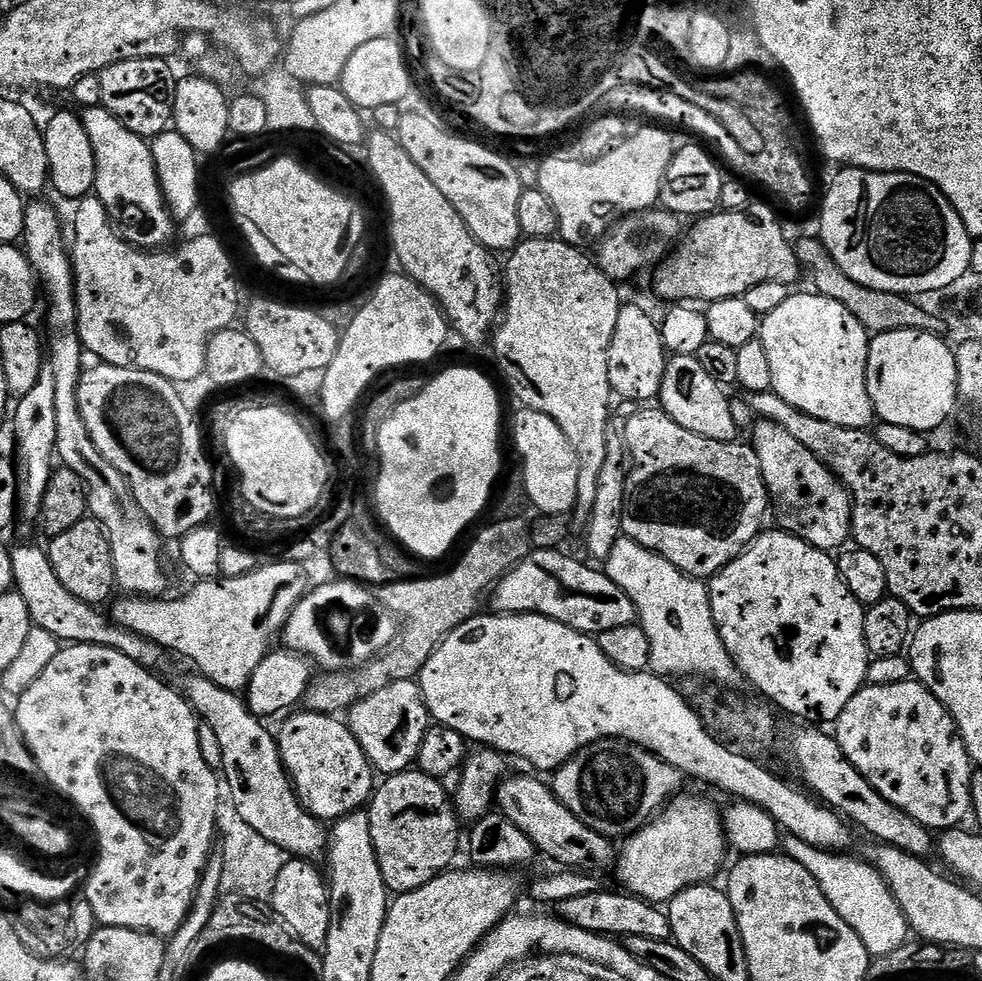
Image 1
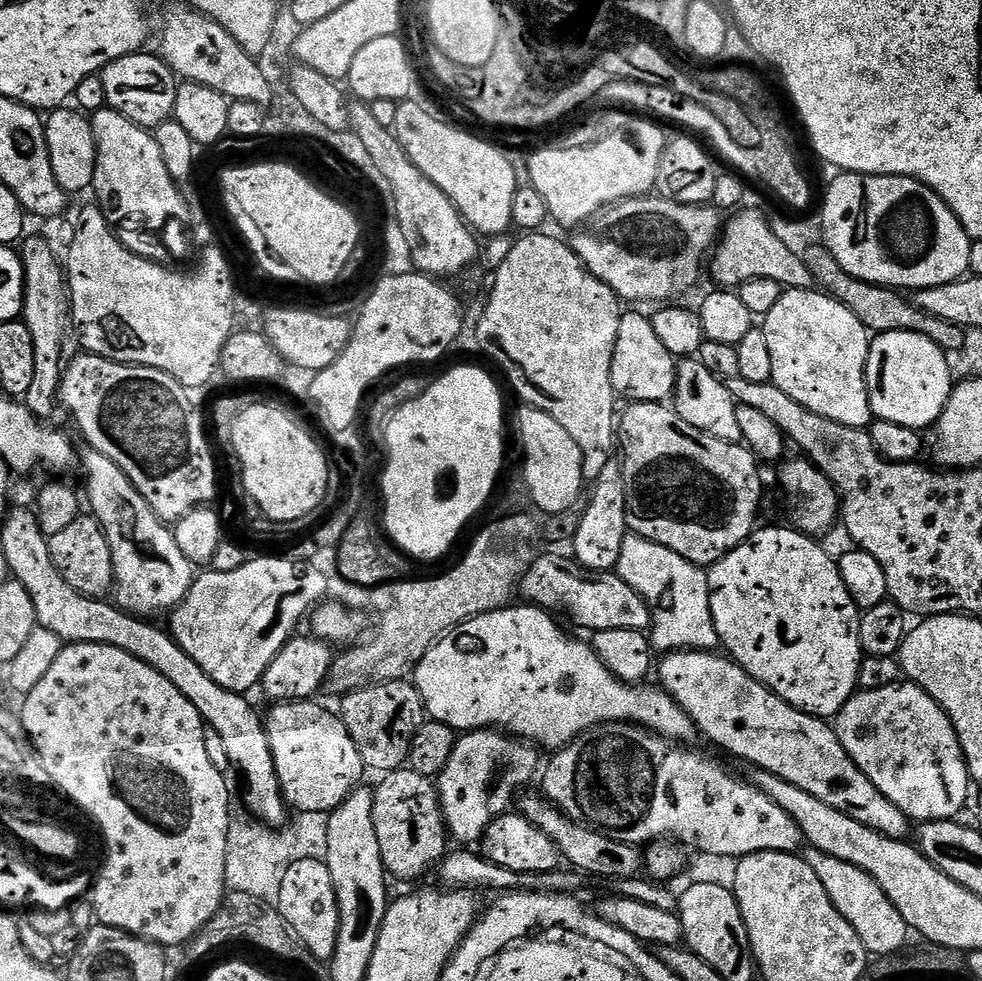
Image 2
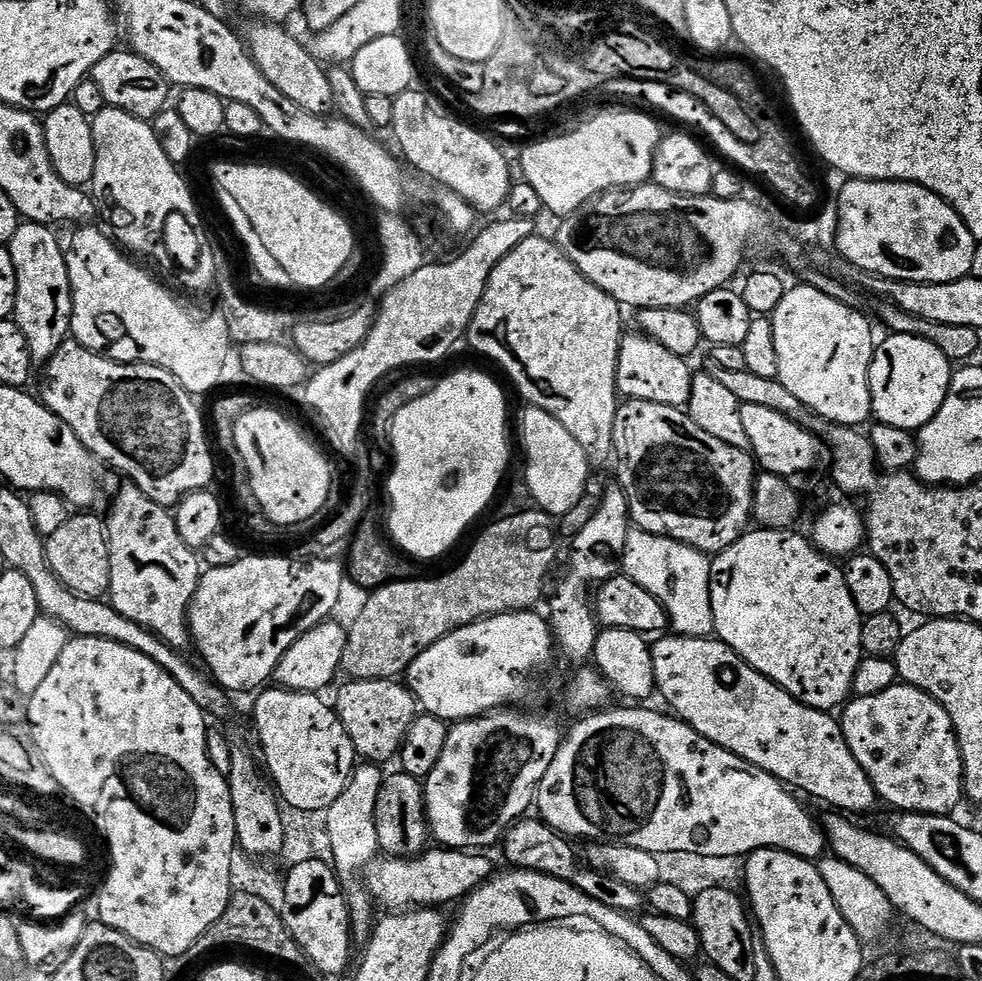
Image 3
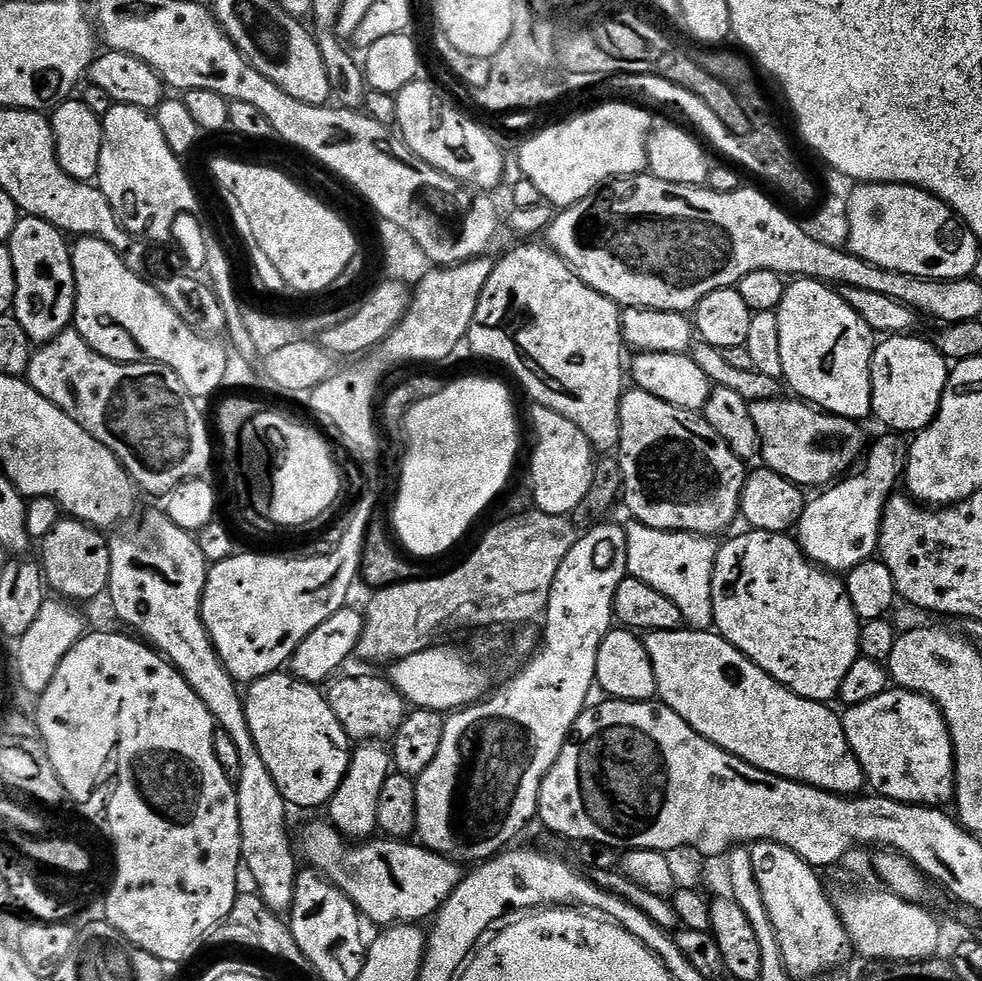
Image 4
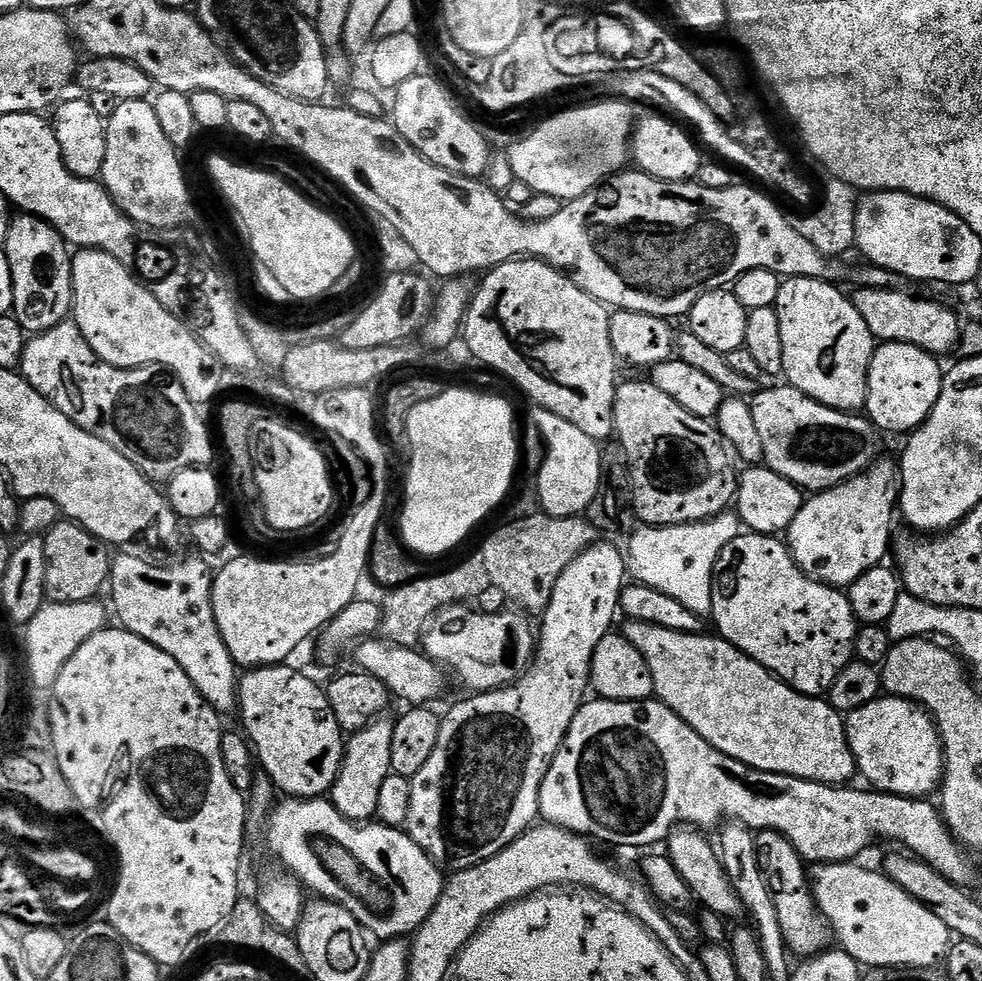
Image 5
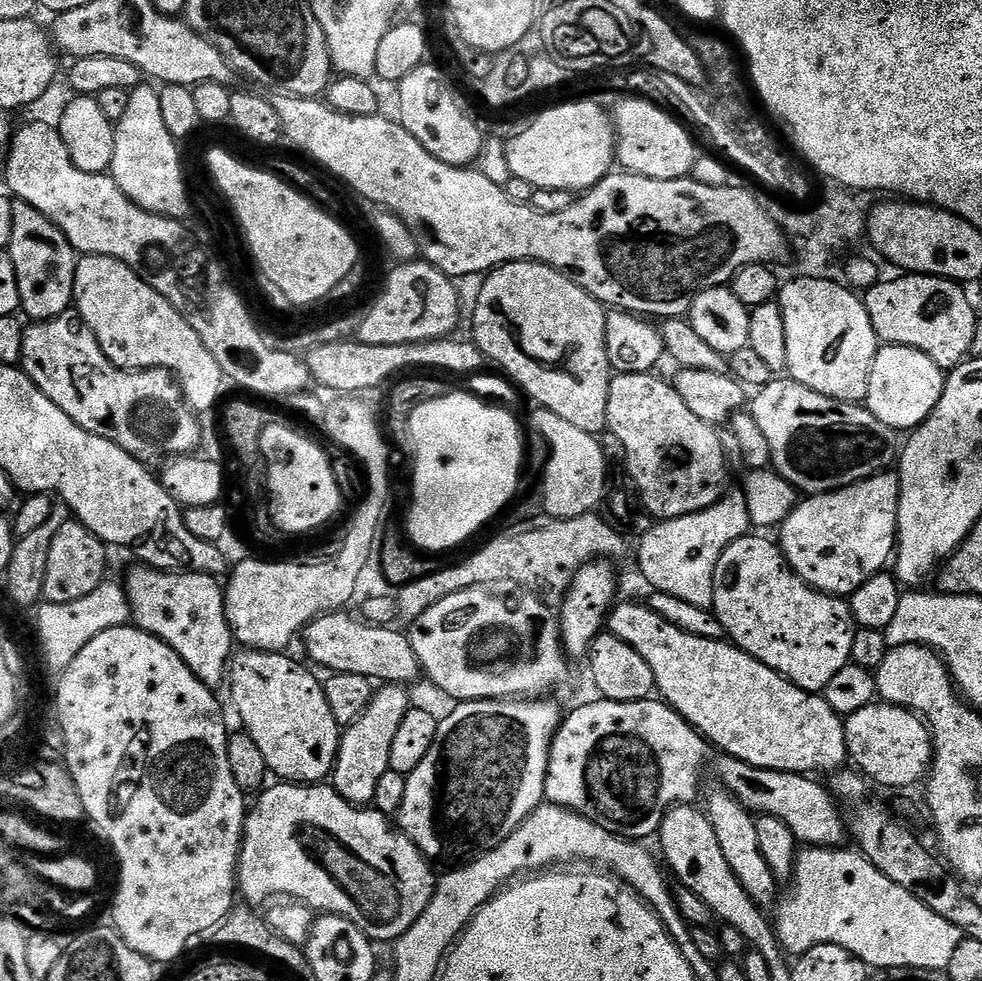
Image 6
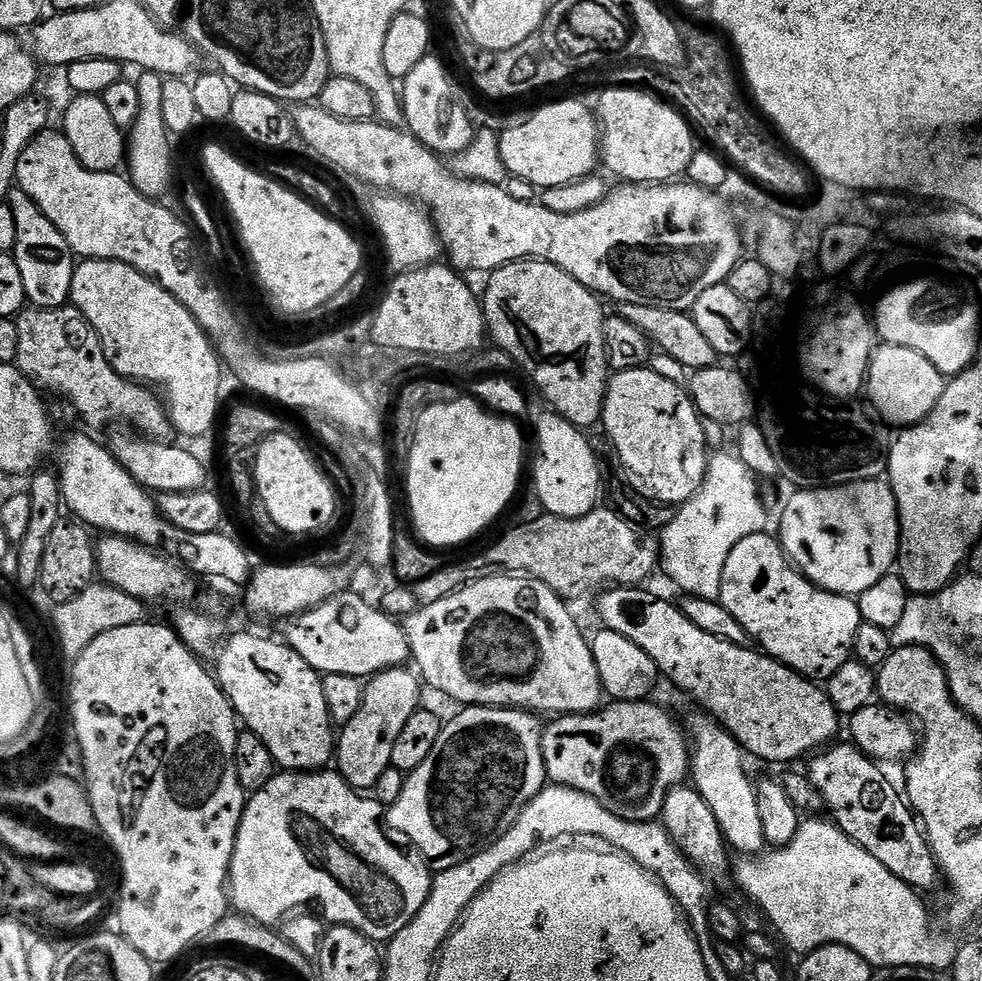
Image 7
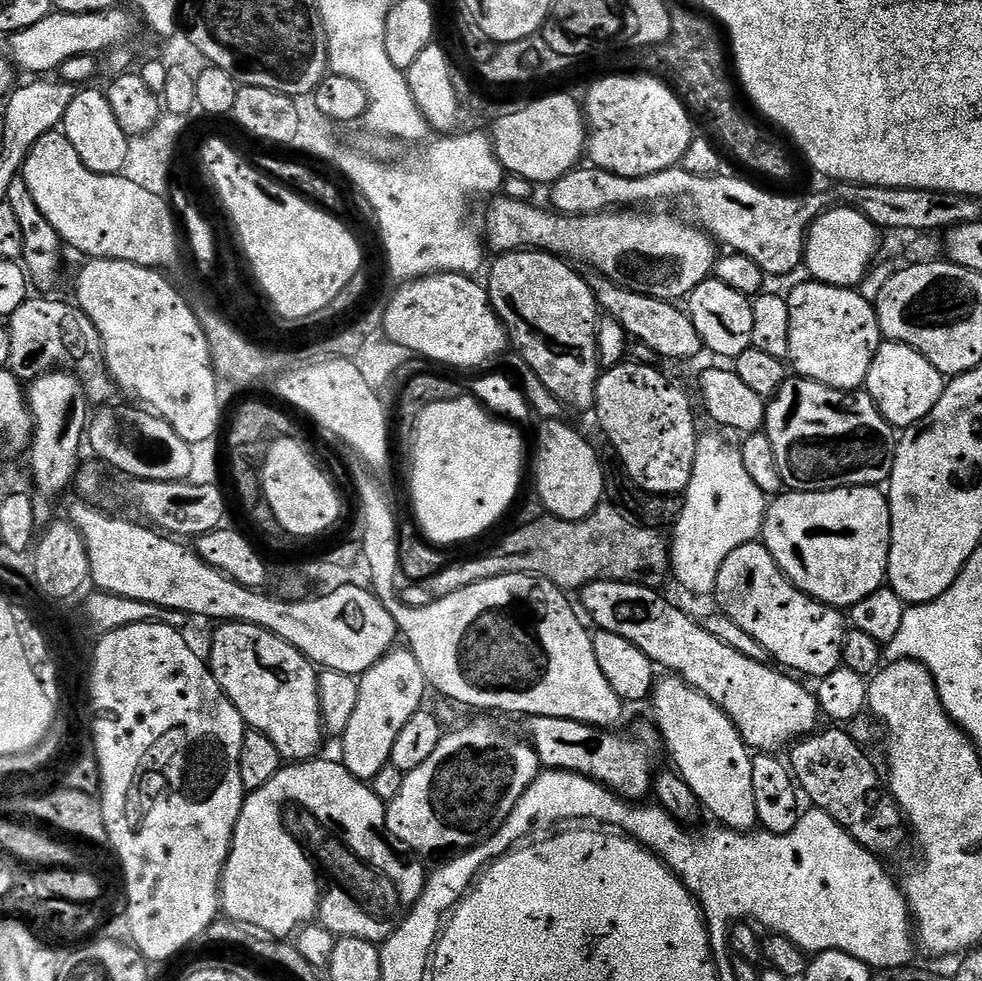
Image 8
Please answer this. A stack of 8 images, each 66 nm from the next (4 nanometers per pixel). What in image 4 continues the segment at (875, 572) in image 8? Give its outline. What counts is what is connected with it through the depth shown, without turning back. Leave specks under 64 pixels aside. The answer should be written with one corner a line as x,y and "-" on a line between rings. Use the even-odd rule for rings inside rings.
884,434
871,441
866,452
868,465
851,477
848,488
844,482
836,482
825,487
817,500
809,499
804,505
798,532
800,549
809,560
833,574
846,574
854,566
873,559
880,547
880,527
884,505
897,491
896,483
901,483
908,466
907,439
900,434
-
861,471
861,472
860,472
-
860,472
860,473
859,473
-
857,475
857,476
856,476
-
856,476
856,477
855,477
-
824,492
824,493
823,493
-
852,500
861,500
864,504
848,504

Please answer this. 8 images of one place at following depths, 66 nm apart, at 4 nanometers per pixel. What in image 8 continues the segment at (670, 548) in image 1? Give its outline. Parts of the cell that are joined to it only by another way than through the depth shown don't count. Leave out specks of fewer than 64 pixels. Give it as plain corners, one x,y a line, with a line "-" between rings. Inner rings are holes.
616,364
601,371
600,381
596,383
595,412
600,419
601,430
608,435
613,450
624,463
623,471
627,479
642,490
654,494
675,496
683,493
694,470
698,431
696,432
696,420
692,417
692,404
682,389
675,388
658,369
651,368
648,364

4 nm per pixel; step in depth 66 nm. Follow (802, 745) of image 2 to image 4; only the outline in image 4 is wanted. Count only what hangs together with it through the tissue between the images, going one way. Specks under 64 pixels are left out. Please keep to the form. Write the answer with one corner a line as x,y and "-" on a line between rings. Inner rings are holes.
687,626
675,628
672,632
650,632
643,637
646,650
650,654
650,662
654,666
654,678
656,679
656,691
658,693
659,703
665,704
674,714
678,714
688,725
698,734
705,736
710,742
714,742
722,750
750,762
750,766
758,766
758,770
766,770
775,776
781,776
787,780
796,780
800,784
809,784
815,788
821,788
827,792
833,792
839,796
855,796
863,793
866,788
864,771
850,746
850,742
844,733
844,721
839,715
835,716
831,712
828,704
819,704
816,700
802,698
794,694
786,686
779,684
766,670
762,670
750,658
746,658
736,649
729,640
725,640
719,632
715,630
693,630

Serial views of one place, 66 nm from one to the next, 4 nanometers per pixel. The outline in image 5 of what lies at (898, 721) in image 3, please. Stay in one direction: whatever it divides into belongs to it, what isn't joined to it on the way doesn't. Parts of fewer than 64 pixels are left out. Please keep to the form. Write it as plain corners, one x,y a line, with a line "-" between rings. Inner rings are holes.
881,694
874,702
847,713
844,729
848,735
850,750
856,759
859,775
865,776
875,791
921,799
933,795
943,783
944,748
941,746
940,732
931,715
912,700

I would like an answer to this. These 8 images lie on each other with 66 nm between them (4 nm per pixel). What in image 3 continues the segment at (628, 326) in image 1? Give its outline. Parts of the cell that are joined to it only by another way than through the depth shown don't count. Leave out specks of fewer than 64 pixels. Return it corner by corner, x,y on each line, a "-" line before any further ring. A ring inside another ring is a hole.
639,330
625,335
620,341
616,390
621,397
642,402
658,402
662,406
684,408
690,398
694,368
678,354
670,354
666,346
654,342

